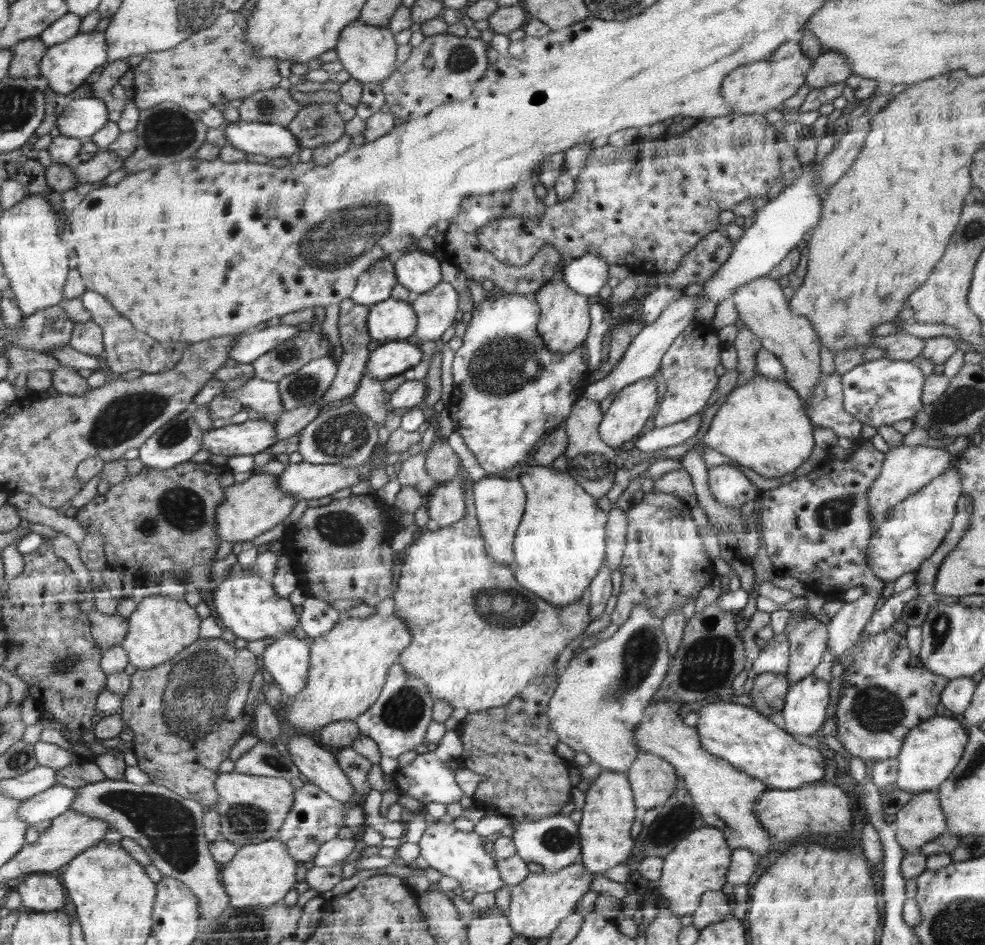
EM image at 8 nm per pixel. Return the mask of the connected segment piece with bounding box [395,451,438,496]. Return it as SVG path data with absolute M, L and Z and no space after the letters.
M420 451L416 455L412 455L407 460L402 461L395 480L398 480L402 487L415 488L418 492L427 496L436 488L438 482L425 469L426 453Z

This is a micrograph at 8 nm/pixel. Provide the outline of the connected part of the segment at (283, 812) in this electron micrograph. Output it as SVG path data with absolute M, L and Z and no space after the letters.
M223 773L218 777L216 790L220 800L212 809L221 817L220 837L238 848L274 839L294 806L294 788L280 778Z

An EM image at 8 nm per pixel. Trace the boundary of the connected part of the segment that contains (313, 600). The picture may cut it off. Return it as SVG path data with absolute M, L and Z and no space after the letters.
M307 596L302 604L300 626L311 640L329 633L339 620L338 611L318 597Z

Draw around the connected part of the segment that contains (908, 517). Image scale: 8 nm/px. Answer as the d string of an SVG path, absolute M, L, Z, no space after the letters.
M948 467L918 492L893 506L885 521L876 526L869 542L868 563L874 574L883 581L896 581L907 573L913 573L944 541L957 511L958 499L962 495L960 473L956 468Z

